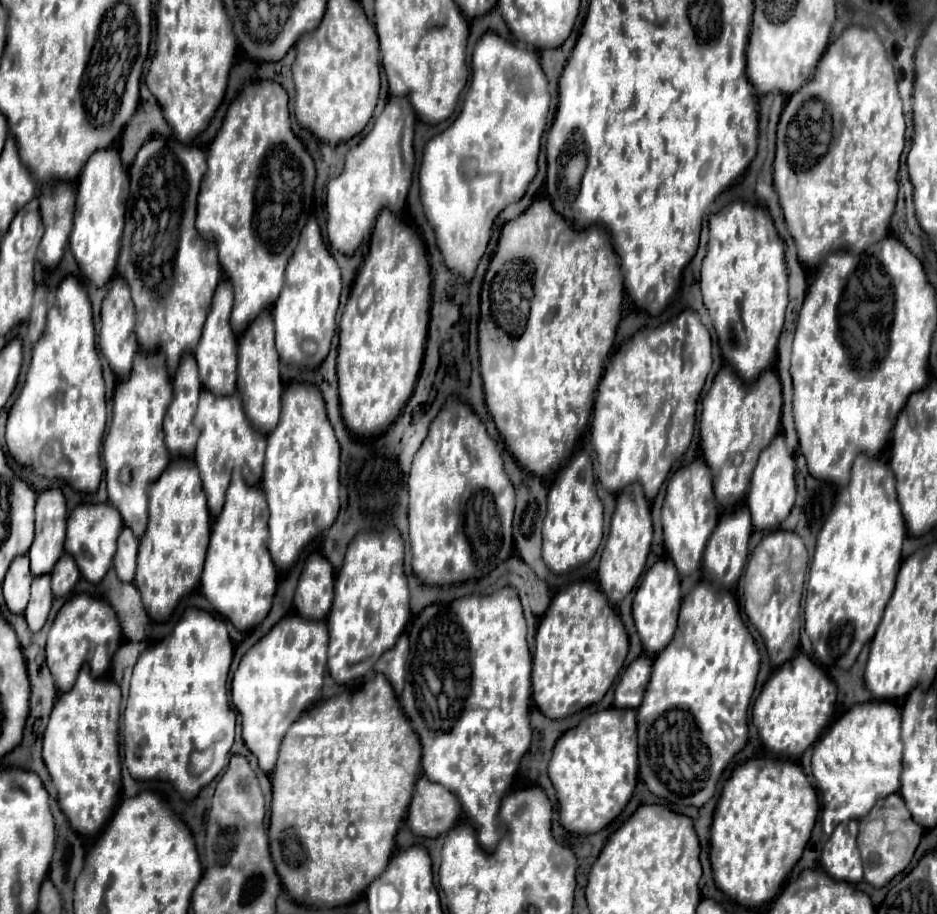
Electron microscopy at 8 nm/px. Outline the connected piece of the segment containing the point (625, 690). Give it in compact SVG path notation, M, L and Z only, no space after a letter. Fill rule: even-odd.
M641 654L633 660L623 672L617 688L615 688L615 706L617 708L637 708L643 700L643 692L647 688L647 680L651 676L653 658L649 654Z

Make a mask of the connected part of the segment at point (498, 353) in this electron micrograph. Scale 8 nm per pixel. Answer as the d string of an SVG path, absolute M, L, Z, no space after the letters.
M537 198L521 216L517 216L513 222L505 222L499 230L499 242L491 256L483 288L481 288L481 314L479 314L479 362L481 362L481 378L483 378L483 390L485 390L485 402L487 410L493 416L493 422L503 436L509 452L517 458L517 462L537 474L537 476L549 476L555 474L561 464L571 456L575 448L575 440L583 432L583 428L589 422L593 400L595 400L595 388L599 384L599 376L603 374L603 362L609 356L615 340L615 330L621 318L621 302L623 302L623 274L619 268L619 258L613 248L613 240L603 228L585 228L575 230L561 214L557 214L551 206L549 198Z

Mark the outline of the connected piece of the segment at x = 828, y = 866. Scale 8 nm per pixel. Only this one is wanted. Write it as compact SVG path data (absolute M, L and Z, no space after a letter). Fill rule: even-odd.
M857 820L843 822L835 828L827 844L823 846L821 866L835 878L857 884L863 878L861 856L855 844L857 838Z

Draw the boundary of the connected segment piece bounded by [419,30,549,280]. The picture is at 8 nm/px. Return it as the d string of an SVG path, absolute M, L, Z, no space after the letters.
M487 30L475 44L471 56L473 76L469 92L463 100L463 110L457 120L441 134L431 138L425 146L419 182L421 182L421 202L429 224L435 228L437 244L445 256L445 264L471 280L479 258L483 256L493 220L511 202L517 202L527 184L537 174L537 156L541 148L541 134L549 110L549 90L547 78L539 64L539 54L533 48L521 48L517 42L507 42L493 30Z

